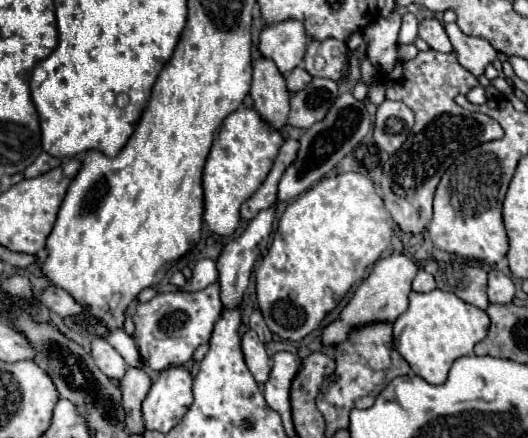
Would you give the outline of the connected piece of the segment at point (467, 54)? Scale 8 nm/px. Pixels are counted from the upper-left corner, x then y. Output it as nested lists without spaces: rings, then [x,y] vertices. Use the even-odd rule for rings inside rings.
[[[444,24],[444,30],[454,46],[458,62],[474,76],[484,74],[486,64],[490,64],[498,56],[498,52],[492,48],[488,40],[468,36],[456,24]]]

